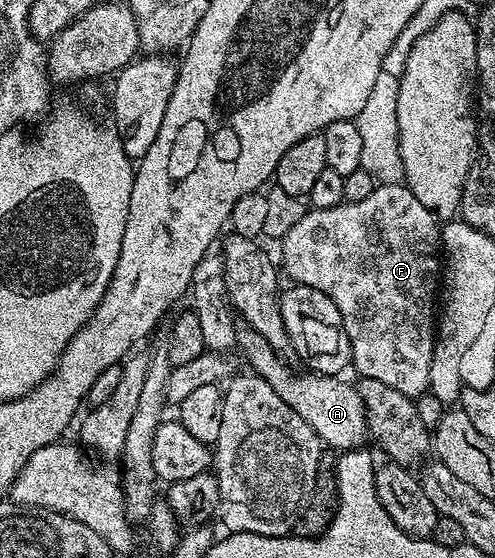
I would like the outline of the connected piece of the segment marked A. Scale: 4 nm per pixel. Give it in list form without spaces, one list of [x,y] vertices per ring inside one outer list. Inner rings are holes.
[[[245,326],[237,333],[237,348],[239,352],[245,355],[249,362],[252,375],[263,378],[263,382],[267,382],[267,386],[271,386],[271,390],[275,390],[275,394],[279,394],[279,398],[283,398],[283,402],[287,402],[287,406],[291,406],[295,410],[295,414],[299,414],[299,418],[303,418],[303,422],[307,422],[307,426],[311,426],[311,430],[315,430],[315,434],[320,438],[322,445],[329,444],[336,450],[357,450],[362,447],[361,444],[367,440],[369,436],[369,426],[365,417],[365,403],[359,398],[356,387],[352,383],[344,384],[341,378],[337,376],[323,376],[315,372],[306,371],[305,376],[296,376],[287,365],[284,364],[282,357],[267,342],[267,338],[263,338],[263,334],[259,334],[255,329]]]

